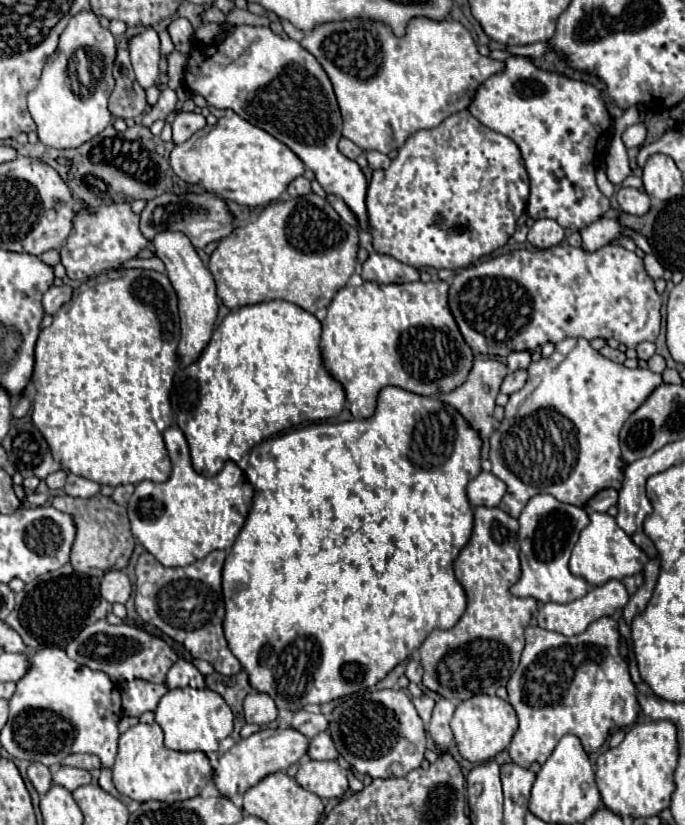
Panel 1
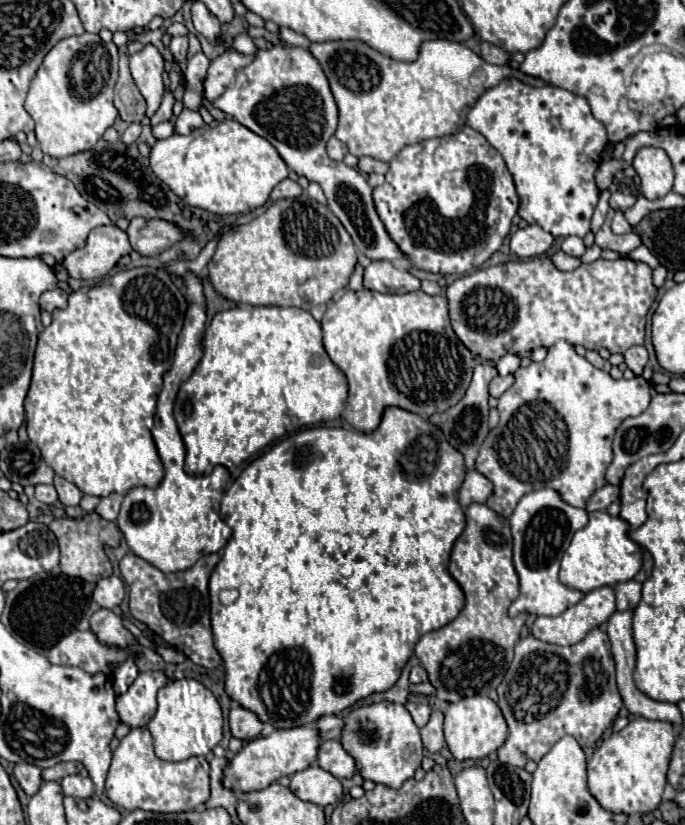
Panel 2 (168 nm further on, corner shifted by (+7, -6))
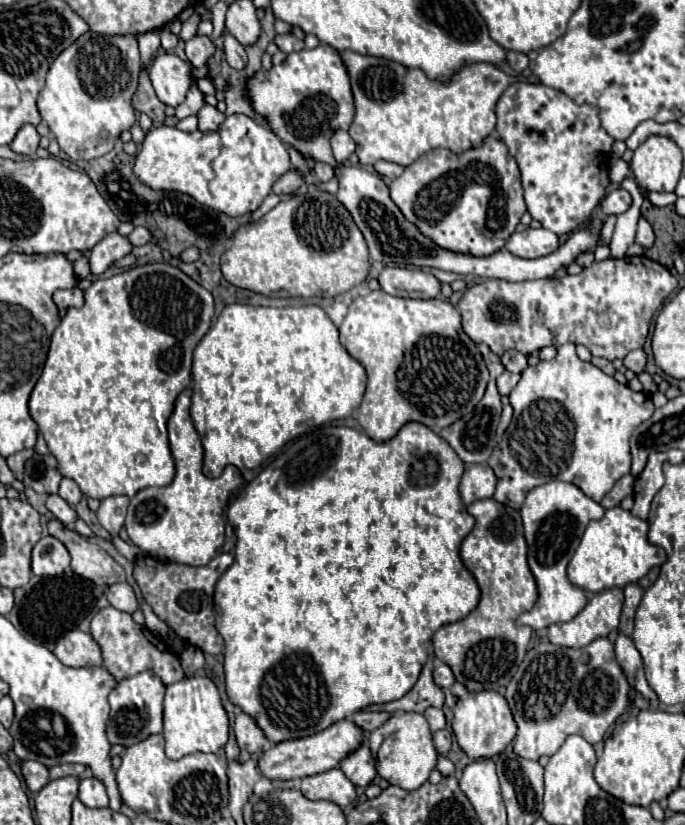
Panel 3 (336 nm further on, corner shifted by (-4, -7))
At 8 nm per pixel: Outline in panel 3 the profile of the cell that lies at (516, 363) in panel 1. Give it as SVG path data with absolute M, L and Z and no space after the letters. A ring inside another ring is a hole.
M509 350L509 352L505 352L503 356L501 356L501 362L503 362L503 366L509 370L509 372L513 372L513 374L521 374L529 364L527 364L527 356L523 356L521 352L517 352L517 350Z

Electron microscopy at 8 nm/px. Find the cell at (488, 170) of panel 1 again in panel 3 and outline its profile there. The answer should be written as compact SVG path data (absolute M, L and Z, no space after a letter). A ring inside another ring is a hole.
M487 136L479 148L471 148L467 152L455 154L447 148L435 148L425 152L419 160L409 164L405 172L393 180L391 184L391 200L403 212L403 216L423 232L431 242L439 248L447 248L449 252L469 254L469 256L491 256L505 246L509 236L515 232L525 208L523 188L521 188L521 172L517 162L509 156L507 146L495 136Z

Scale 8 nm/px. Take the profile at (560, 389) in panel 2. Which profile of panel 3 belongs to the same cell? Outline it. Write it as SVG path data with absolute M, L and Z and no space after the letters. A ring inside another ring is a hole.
M563 344L557 348L557 356L549 362L539 362L537 366L527 366L521 372L519 384L509 394L513 406L513 422L505 430L499 446L489 458L489 466L497 476L495 500L507 504L515 510L523 506L523 500L531 488L543 486L553 480L575 484L595 502L615 486L619 478L629 474L631 454L629 438L633 430L647 418L651 418L655 406L649 394L635 392L627 384L619 384L613 376L607 376L591 362L583 362L575 354L575 344Z

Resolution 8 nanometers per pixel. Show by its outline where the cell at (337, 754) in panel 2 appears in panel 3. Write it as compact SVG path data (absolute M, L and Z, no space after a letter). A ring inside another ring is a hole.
M363 740L363 744L359 748L355 748L351 754L347 754L339 762L339 768L355 786L363 786L363 788L369 786L373 782L373 778L377 776L375 760L373 760L365 740Z

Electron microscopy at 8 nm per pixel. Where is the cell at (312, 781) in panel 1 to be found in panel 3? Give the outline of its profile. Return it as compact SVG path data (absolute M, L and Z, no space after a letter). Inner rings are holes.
M339 768L303 778L301 792L309 800L329 800L341 808L357 798L355 786L345 778L345 774Z

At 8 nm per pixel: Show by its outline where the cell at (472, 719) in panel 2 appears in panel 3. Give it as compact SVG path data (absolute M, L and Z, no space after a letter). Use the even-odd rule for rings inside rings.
M493 690L469 694L465 700L459 700L455 704L455 718L451 724L453 724L453 734L457 738L457 744L471 760L491 758L503 752L517 734L517 724L511 716L507 700Z

